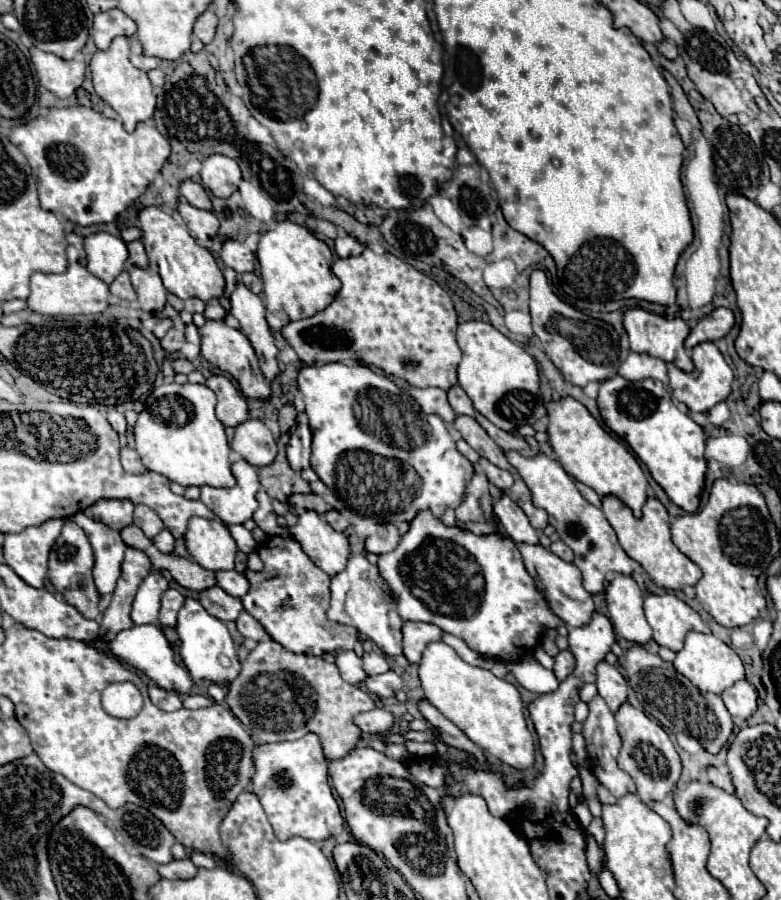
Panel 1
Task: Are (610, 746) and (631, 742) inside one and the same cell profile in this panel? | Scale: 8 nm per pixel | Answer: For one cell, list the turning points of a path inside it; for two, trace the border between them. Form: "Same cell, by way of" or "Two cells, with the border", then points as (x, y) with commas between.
Two cells, with the border (615, 713), (617, 729), (621, 736), (621, 748), (617, 757), (617, 763), (625, 773), (632, 777), (632, 780), (636, 783), (637, 793)

